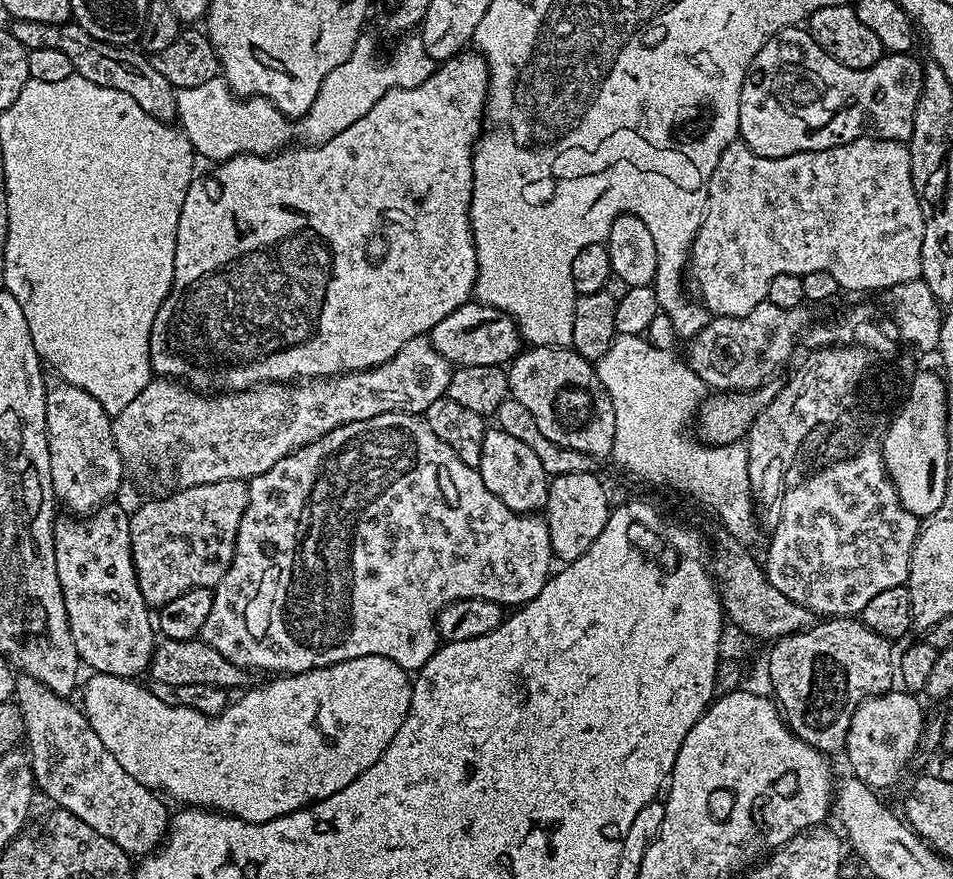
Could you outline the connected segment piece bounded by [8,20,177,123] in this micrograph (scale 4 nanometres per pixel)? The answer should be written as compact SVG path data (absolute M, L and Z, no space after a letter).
M29 20L11 21L9 32L21 42L24 48L59 50L69 59L73 73L88 82L107 89L116 89L119 93L126 93L141 106L151 117L158 118L164 123L173 121L176 116L175 89L158 70L154 69L151 59L139 49L125 45L107 43L96 39L75 21L67 20L63 23L40 23Z

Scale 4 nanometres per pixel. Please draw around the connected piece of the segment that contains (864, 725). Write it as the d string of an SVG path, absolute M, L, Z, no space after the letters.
M889 690L861 702L850 718L850 730L846 734L843 751L848 752L851 775L873 790L890 787L903 774L916 747L921 747L926 727L926 715L920 709L917 697L905 690L896 691Z

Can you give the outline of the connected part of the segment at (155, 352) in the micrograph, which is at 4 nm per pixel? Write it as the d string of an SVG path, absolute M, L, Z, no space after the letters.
M465 50L449 60L443 61L435 72L422 82L422 86L413 88L390 88L387 92L375 97L374 106L354 126L342 130L330 142L325 144L313 144L311 146L289 146L281 151L272 153L271 156L236 156L230 157L217 163L209 176L193 179L192 184L186 190L186 202L182 202L182 214L178 218L178 234L176 235L176 245L174 246L174 278L172 288L168 291L168 296L164 300L163 306L158 310L154 318L154 326L150 334L148 343L148 353L152 359L152 370L160 378L179 378L187 382L197 390L204 390L208 380L213 384L213 389L227 390L228 392L245 392L247 388L257 388L260 384L279 384L281 382L307 382L317 378L327 378L329 376L342 376L346 372L364 372L367 368L377 368L380 364L386 363L406 342L414 338L428 334L442 318L448 314L453 314L462 305L469 303L473 299L476 286L476 251L472 241L472 227L470 226L470 202L472 201L472 149L475 148L477 140L482 131L482 121L486 116L486 105L488 102L488 64L484 57L476 50Z

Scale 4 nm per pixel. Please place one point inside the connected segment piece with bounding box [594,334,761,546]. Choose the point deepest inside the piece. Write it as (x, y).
(656, 397)

